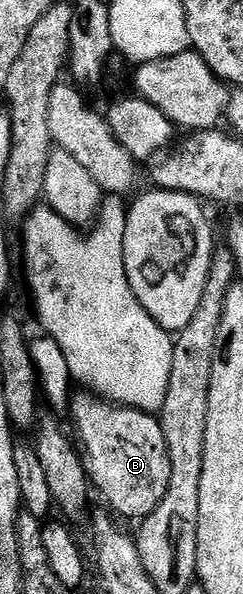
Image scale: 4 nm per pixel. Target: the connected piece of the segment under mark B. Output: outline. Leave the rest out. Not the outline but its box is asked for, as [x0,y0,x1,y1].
[69,393,169,521]

